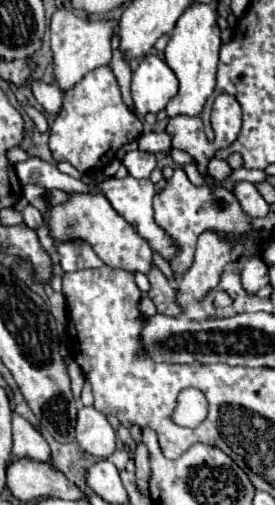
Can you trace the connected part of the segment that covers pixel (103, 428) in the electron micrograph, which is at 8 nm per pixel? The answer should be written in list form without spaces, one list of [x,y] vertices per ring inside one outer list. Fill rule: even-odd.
[[[93,406],[81,408],[77,416],[77,444],[95,458],[107,458],[115,452],[115,430],[105,414]]]

